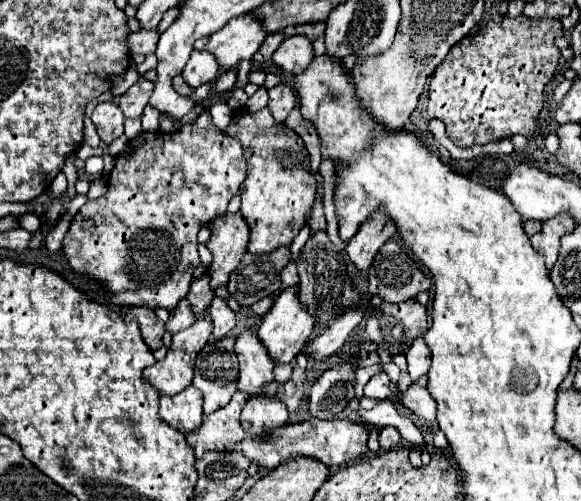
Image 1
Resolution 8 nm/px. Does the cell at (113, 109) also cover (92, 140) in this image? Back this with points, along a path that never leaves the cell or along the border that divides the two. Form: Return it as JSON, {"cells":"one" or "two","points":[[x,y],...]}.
{"cells":"two","points":[[91,118],[92,122],[94,123],[94,126],[96,127],[97,133],[101,138],[102,144]]}

